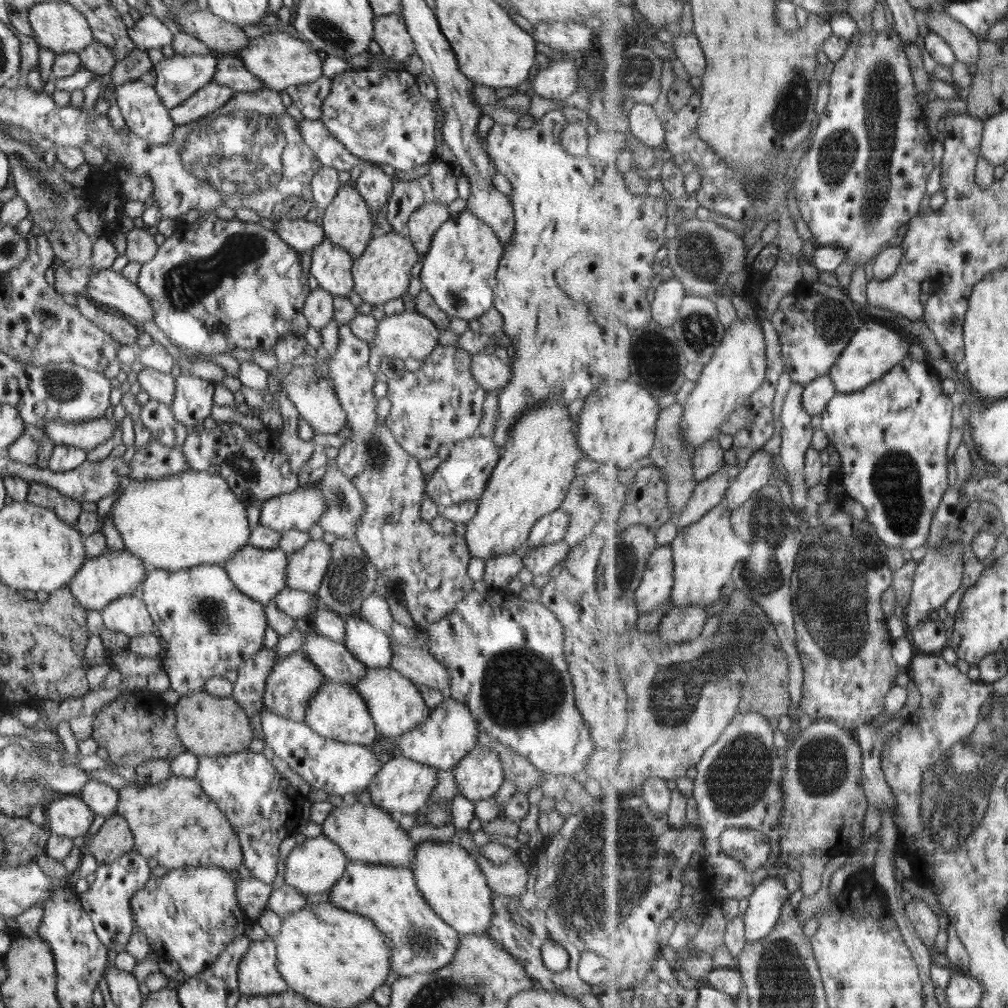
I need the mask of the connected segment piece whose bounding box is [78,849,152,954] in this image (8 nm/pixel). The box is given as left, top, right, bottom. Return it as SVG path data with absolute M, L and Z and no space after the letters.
M135 849L112 861L107 867L96 870L96 880L90 884L88 891L79 894L83 910L93 923L95 933L108 951L117 954L126 950L133 933L133 912L131 900L136 893L146 887L146 882L152 878L151 870L147 865L147 858Z

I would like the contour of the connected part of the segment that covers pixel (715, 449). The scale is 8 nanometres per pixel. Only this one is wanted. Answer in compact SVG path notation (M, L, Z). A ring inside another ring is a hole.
M720 438L708 440L704 448L697 450L697 456L694 460L694 468L696 468L696 478L698 482L704 482L711 478L714 474L728 468L728 460L726 460L726 448L722 446Z

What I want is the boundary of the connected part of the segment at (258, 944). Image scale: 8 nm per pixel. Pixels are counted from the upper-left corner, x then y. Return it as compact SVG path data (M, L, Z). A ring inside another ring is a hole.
M272 938L249 942L249 950L237 968L237 981L242 995L277 995L287 991L289 986L277 969L277 950Z

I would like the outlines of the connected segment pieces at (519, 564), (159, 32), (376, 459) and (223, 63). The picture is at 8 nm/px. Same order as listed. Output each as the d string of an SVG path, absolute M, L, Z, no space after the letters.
M520 553L496 556L485 561L483 580L490 589L508 586L514 577L518 577L518 572L523 567L523 560Z
M143 14L132 28L127 29L129 37L137 48L161 50L171 44L174 32L171 31L159 18L153 14Z
M339 322L338 348L328 354L332 387L346 416L347 438L335 460L338 469L360 493L367 513L357 524L355 542L368 555L370 562L388 577L388 584L398 592L406 610L417 625L427 625L446 616L473 590L467 568L471 559L465 540L460 535L441 535L421 517L425 495L419 461L404 451L392 432L377 421L378 400L372 388L375 375L369 367L369 342L360 340L349 325Z
M215 53L215 57L218 63L212 81L233 88L236 93L254 92L265 88L265 84L261 83L260 79L254 78L252 72L248 72L242 66L236 55Z

